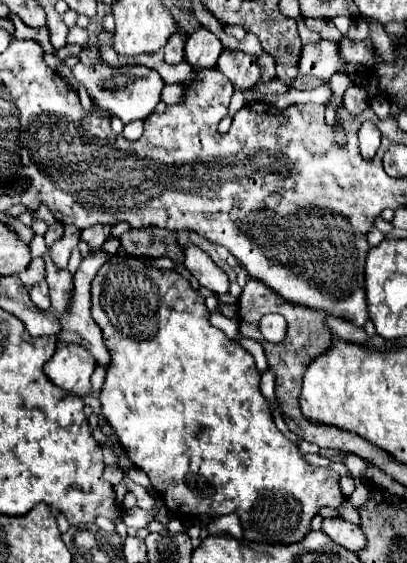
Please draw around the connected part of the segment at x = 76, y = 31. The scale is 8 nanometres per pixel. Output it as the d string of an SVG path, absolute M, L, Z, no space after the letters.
M76 25L70 27L68 37L66 37L68 43L78 43L78 45L84 45L86 39L88 39L88 31L86 31L86 29L80 29L80 27L76 27Z

